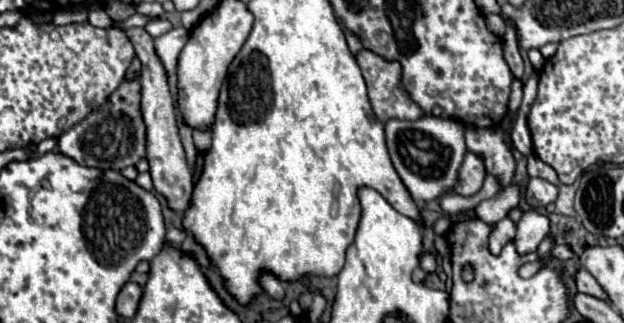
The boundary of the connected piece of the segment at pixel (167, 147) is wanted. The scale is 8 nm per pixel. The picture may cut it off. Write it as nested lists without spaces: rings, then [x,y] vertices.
[[[130,28],[130,30],[126,30],[126,36],[134,44],[136,56],[142,62],[142,76],[140,76],[142,102],[140,104],[142,104],[142,116],[144,116],[144,124],[146,124],[146,160],[150,164],[150,176],[154,182],[154,190],[166,198],[168,206],[174,212],[184,212],[188,208],[190,190],[194,186],[194,174],[192,174],[192,168],[188,166],[186,152],[184,152],[184,146],[178,136],[176,112],[174,112],[170,90],[168,90],[166,72],[154,52],[152,36],[144,28]]]

